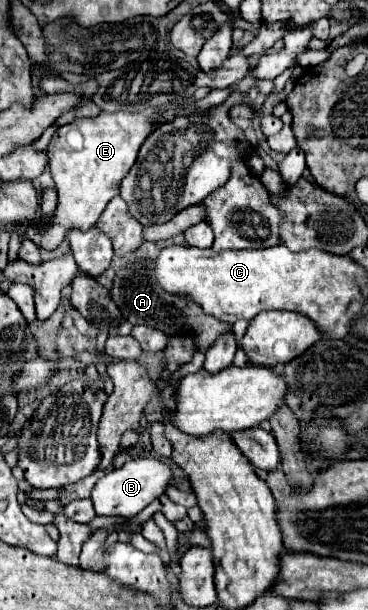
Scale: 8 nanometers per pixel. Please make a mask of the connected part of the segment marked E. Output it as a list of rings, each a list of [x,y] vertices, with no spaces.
[[[153,109],[141,113],[101,113],[91,119],[75,119],[69,125],[57,127],[47,147],[49,171],[59,193],[57,209],[51,215],[41,215],[33,225],[29,225],[25,229],[25,237],[41,249],[53,251],[61,245],[69,229],[91,229],[107,203],[119,195],[121,179],[135,163],[139,145],[155,127],[151,121],[153,115],[157,115]]]

